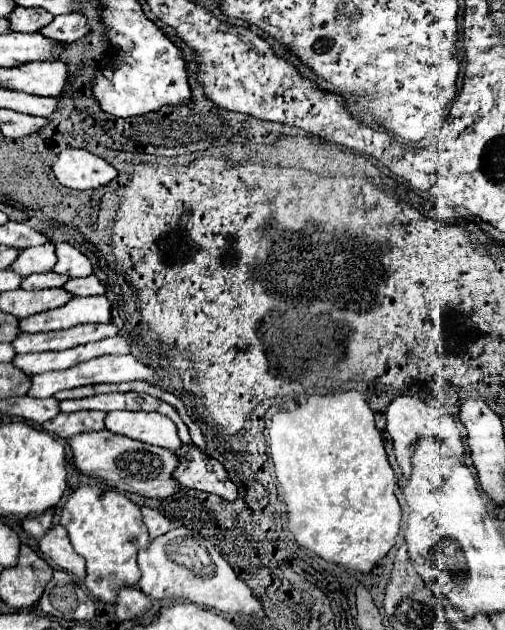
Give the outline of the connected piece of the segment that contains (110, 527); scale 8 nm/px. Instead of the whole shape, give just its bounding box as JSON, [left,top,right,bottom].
[59,484,149,604]

